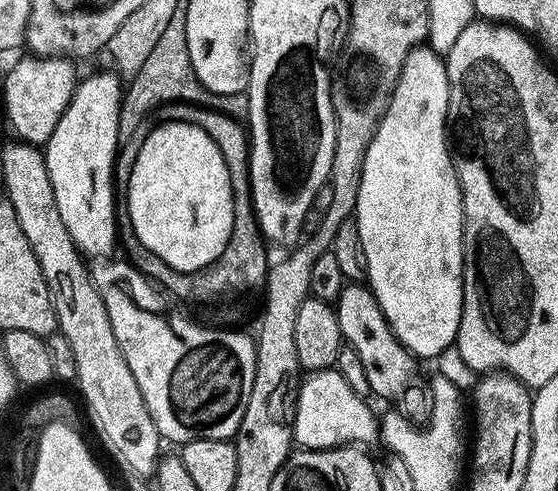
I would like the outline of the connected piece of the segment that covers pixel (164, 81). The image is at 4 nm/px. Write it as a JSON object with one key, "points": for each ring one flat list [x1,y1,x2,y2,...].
{"points":[[180,19,168,27,168,35,160,39,160,47,156,47,156,55,148,59,148,71,140,75,140,87,136,91,126,91,120,100,120,116,118,117,118,133,121,140,128,141,132,135,144,123,148,114,169,103,195,104,198,84,196,75,192,72,190,65,190,53,186,45,186,33,180,35]]}

